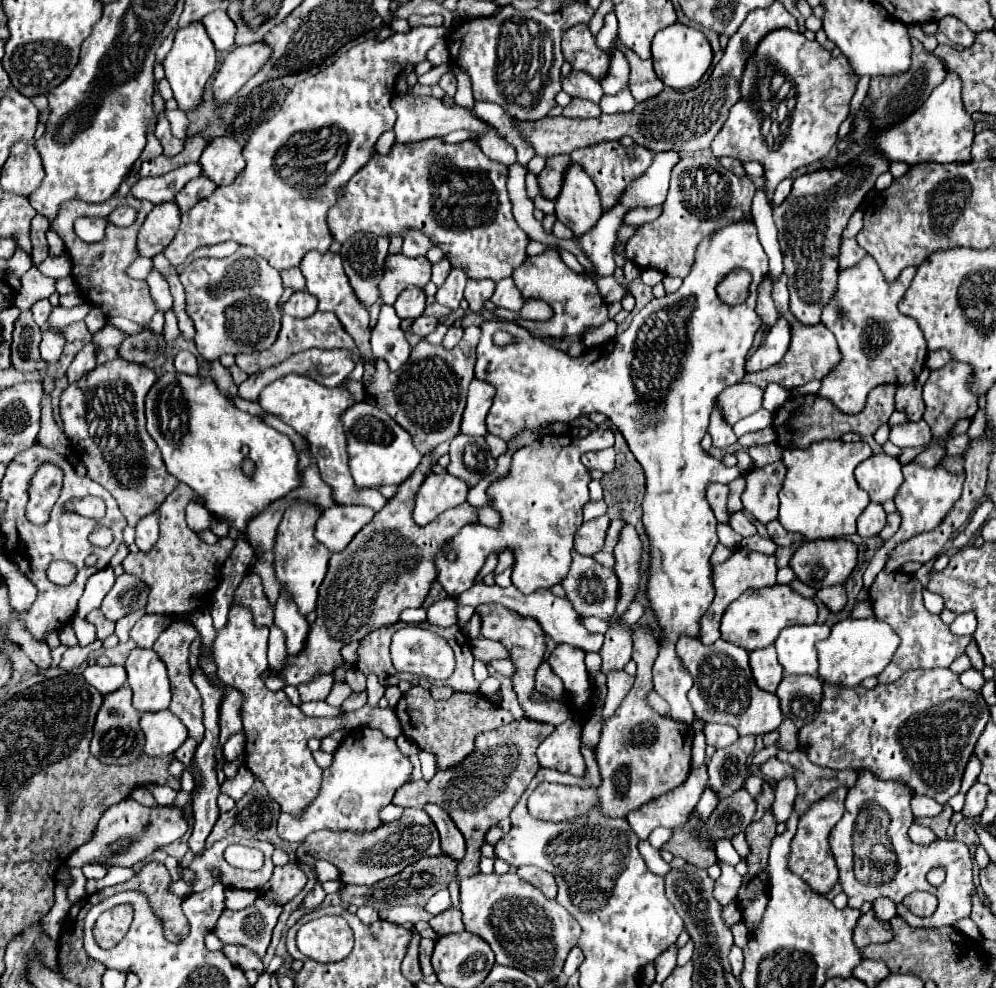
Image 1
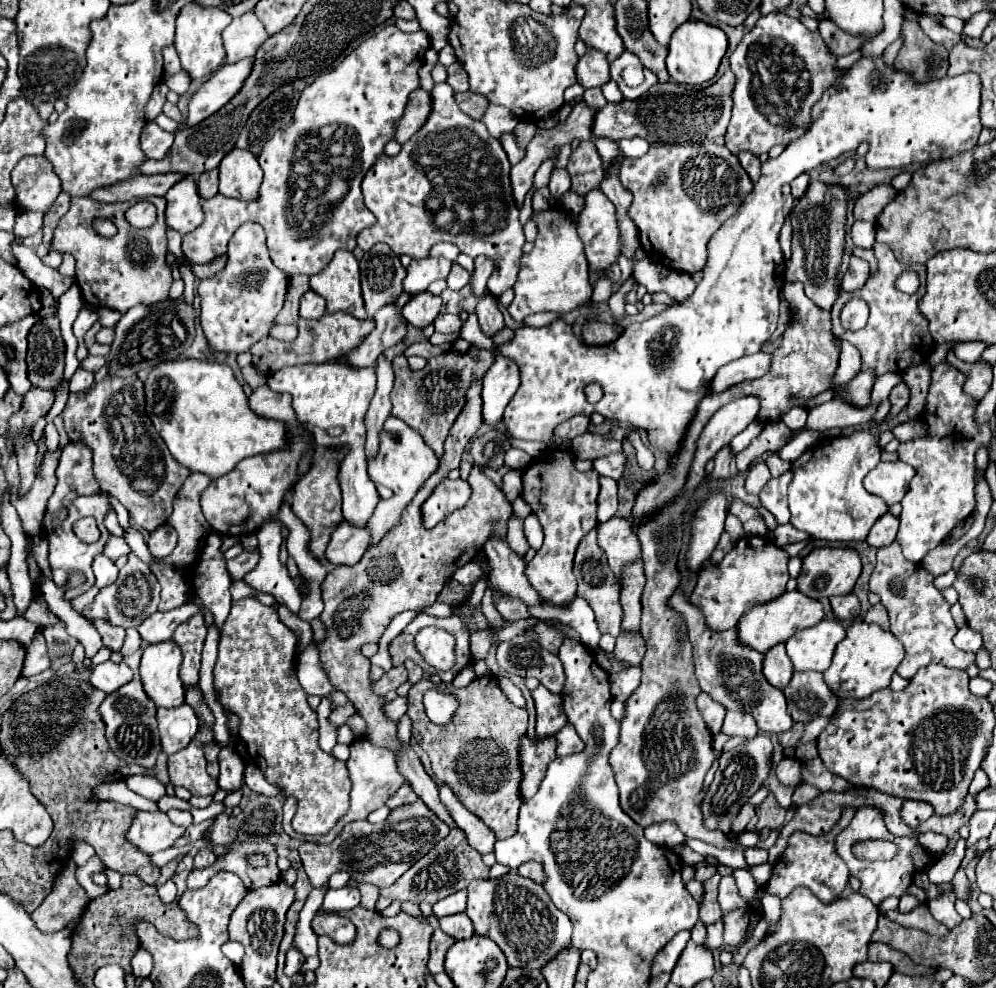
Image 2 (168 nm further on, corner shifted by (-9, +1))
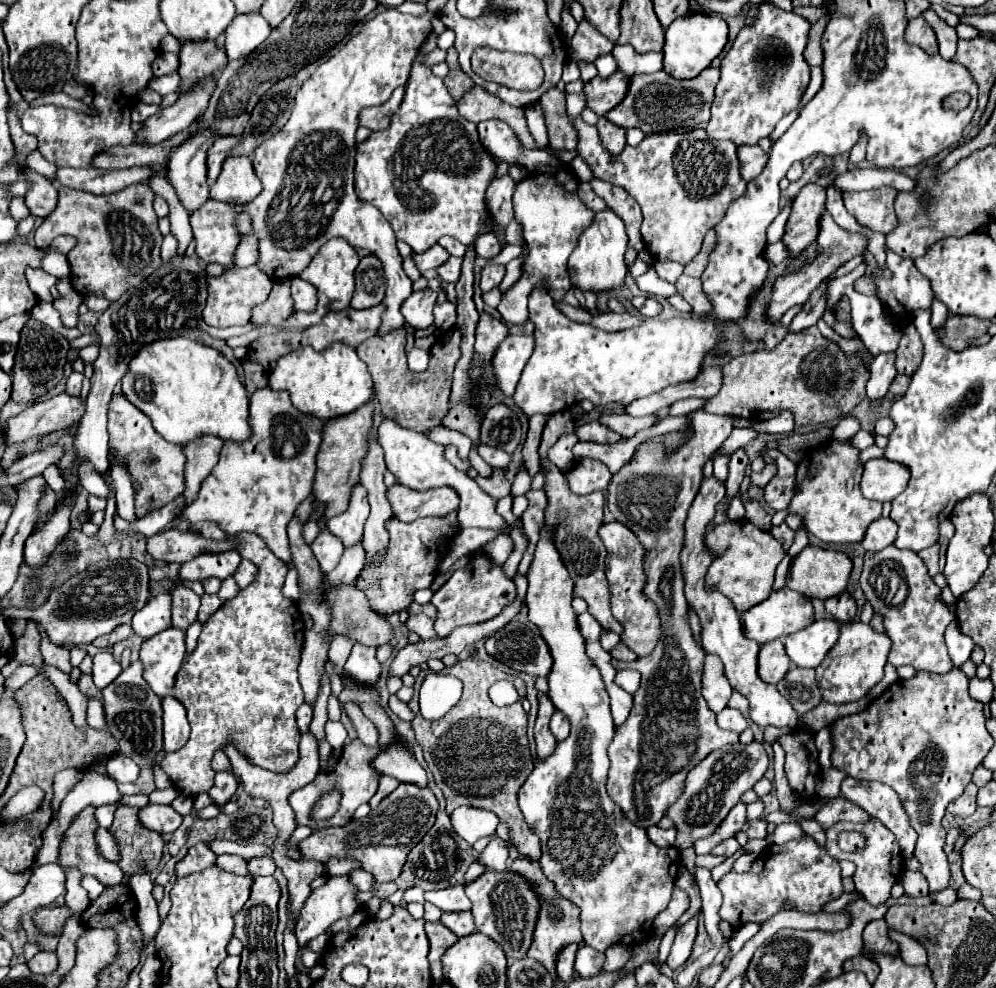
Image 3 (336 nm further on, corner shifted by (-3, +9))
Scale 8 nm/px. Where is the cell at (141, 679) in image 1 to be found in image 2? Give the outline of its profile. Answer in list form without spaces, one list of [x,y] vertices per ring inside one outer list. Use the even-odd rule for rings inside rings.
[[[173,642],[149,644],[141,658],[141,680],[147,696],[155,700],[157,706],[175,708],[185,702],[183,682],[179,678],[181,668],[181,648]]]

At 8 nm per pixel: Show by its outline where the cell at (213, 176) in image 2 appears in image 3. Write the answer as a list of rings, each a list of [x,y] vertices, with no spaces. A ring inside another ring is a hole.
[[[223,136],[223,138],[217,138],[213,142],[213,146],[209,148],[207,152],[207,184],[213,186],[219,172],[221,172],[221,164],[223,160],[229,156],[231,148],[239,144],[239,138],[237,136]]]

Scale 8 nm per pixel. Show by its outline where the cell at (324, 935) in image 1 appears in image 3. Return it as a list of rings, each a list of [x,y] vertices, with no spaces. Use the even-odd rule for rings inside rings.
[[[333,876],[325,886],[313,890],[305,900],[299,922],[295,926],[295,936],[299,946],[305,946],[311,938],[325,934],[333,922],[347,918],[357,912],[355,886],[349,884],[347,876]]]

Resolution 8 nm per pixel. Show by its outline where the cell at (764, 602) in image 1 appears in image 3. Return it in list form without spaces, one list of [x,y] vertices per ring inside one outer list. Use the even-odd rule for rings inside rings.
[[[789,588],[773,592],[767,600],[763,600],[761,604],[757,604],[757,606],[753,606],[741,614],[741,624],[743,624],[745,636],[755,640],[757,644],[765,644],[765,642],[771,642],[775,638],[783,638],[787,634],[803,630],[813,620],[815,618],[813,618],[811,600],[807,596],[795,592],[795,590],[789,590]]]

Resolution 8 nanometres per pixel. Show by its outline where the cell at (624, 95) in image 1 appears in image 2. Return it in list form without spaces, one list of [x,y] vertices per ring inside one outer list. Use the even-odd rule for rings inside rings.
[[[609,80],[607,84],[603,84],[603,86],[601,86],[601,90],[603,90],[603,94],[605,94],[607,102],[617,102],[617,100],[621,100],[621,98],[623,98],[623,94],[621,94],[619,86],[615,84],[615,80]]]

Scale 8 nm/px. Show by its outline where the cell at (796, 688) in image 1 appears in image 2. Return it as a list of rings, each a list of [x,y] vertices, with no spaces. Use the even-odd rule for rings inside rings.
[[[795,672],[783,694],[795,722],[811,722],[819,716],[831,716],[839,704],[821,672]]]

